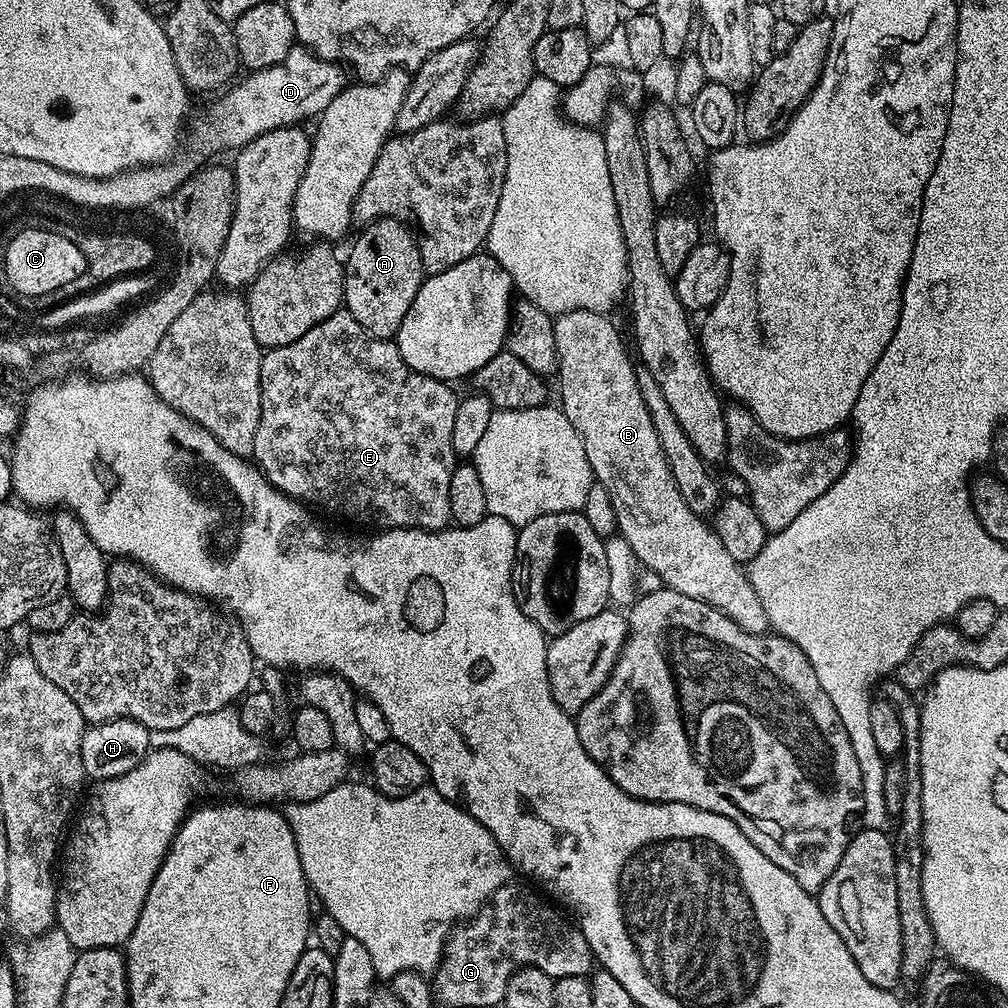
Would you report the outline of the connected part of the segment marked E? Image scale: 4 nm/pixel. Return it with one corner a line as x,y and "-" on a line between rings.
341,308
335,312
330,318
326,318
322,322
318,322
318,326
314,326
310,330
306,330
306,334
302,334
302,338
298,338
298,342
290,342
290,346
282,346
281,348
270,348
263,353
261,358
261,402
260,417
258,418
258,430
254,434
254,446
252,447
252,456
258,465
264,477
267,478
275,486
279,492
284,492
297,502
303,502
305,505
313,506
317,504
320,508
329,508
332,512
337,512
340,516
345,516
348,520
360,524
363,520
372,520
377,516
381,520
381,525
391,526
394,528
425,528
428,532
438,532
442,528
449,527
453,523
450,512
450,478
454,468
458,464
456,451
450,446
450,437
454,431
454,414
458,411
457,393
452,393
453,385
451,383
435,380
432,376
424,376
421,372
415,372
410,366
406,366
406,362
402,358
402,354
398,350
398,346
392,340
375,340
373,336
362,330
362,326
358,326
358,322
351,316
347,309

